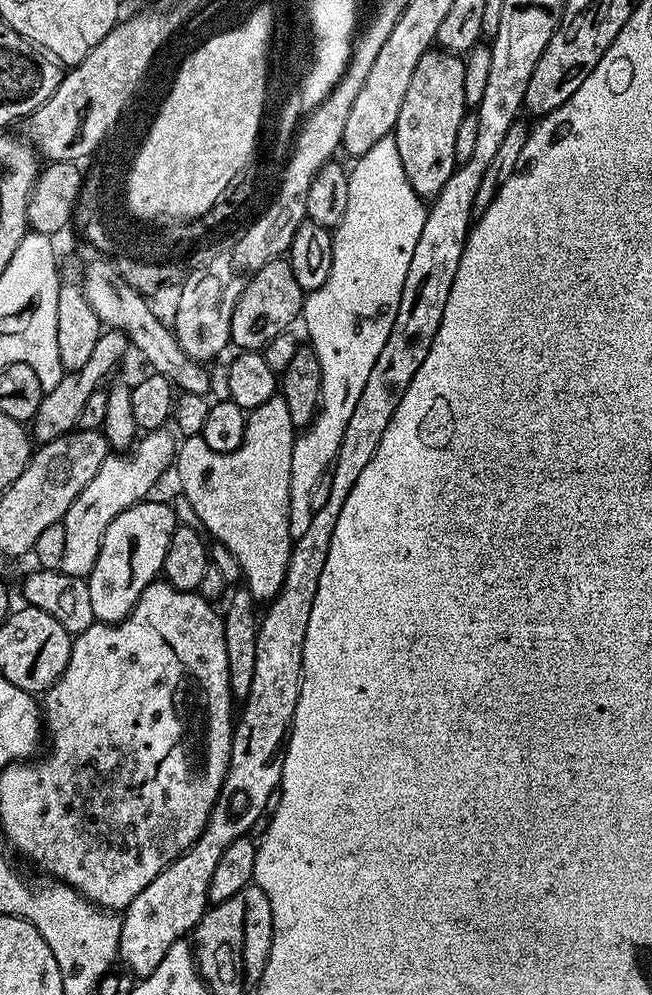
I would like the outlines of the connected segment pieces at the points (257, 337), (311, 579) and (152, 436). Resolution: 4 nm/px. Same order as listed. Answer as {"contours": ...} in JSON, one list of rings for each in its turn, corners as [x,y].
{"contours":[[[[284,258],[271,260],[269,264],[262,266],[262,270],[258,270],[258,274],[254,274],[250,278],[246,290],[242,290],[242,294],[234,306],[231,343],[233,345],[237,344],[235,347],[240,350],[264,349],[270,342],[270,338],[289,331],[293,327],[292,323],[295,320],[297,323],[298,317],[301,315],[304,307],[305,295],[304,289],[298,286],[298,278],[294,278],[294,270],[292,269],[291,263]]],[[[311,532],[293,541],[290,562],[287,563],[279,594],[267,605],[268,610],[260,620],[253,685],[235,721],[227,776],[202,834],[174,863],[166,866],[162,874],[158,874],[158,878],[154,878],[154,882],[150,882],[150,886],[134,898],[134,902],[130,902],[128,908],[123,909],[118,960],[129,968],[125,969],[133,977],[150,975],[158,962],[166,958],[174,941],[191,933],[210,907],[210,877],[214,875],[218,862],[222,862],[222,854],[226,854],[235,840],[249,835],[253,831],[251,828],[256,823],[259,825],[269,811],[271,800],[280,785],[288,736],[294,710],[297,709],[303,676],[302,646],[305,645],[306,628],[319,579],[326,566],[330,538],[331,533],[328,532]]],[[[171,431],[169,432],[144,432],[130,450],[123,454],[110,454],[104,459],[98,474],[94,474],[94,478],[86,482],[86,490],[82,490],[78,498],[74,498],[70,510],[63,518],[66,550],[62,553],[62,566],[59,571],[87,578],[90,570],[94,570],[94,562],[98,558],[106,526],[110,526],[110,522],[114,522],[114,518],[118,518],[122,510],[141,503],[151,493],[148,491],[159,482],[160,475],[167,468],[169,471],[173,467],[178,440]]]]}

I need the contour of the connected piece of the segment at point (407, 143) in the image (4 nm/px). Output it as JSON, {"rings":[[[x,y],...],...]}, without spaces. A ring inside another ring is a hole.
{"rings":[[[430,50],[422,54],[422,58],[418,58],[418,66],[414,66],[406,98],[402,98],[402,110],[398,110],[398,122],[393,128],[395,145],[398,146],[399,158],[402,159],[403,169],[412,188],[424,200],[430,200],[440,192],[457,165],[455,139],[458,136],[458,126],[466,115],[464,63],[455,52]]]}

